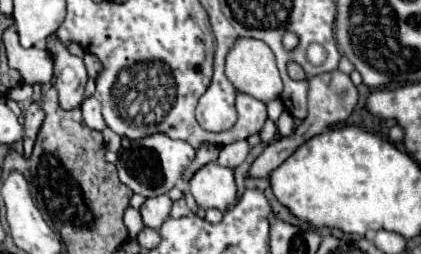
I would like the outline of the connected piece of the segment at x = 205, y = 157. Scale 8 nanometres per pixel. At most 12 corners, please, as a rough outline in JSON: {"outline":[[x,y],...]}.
{"outline":[[202,144],[184,172],[190,180],[202,166],[216,162],[218,148]]}

